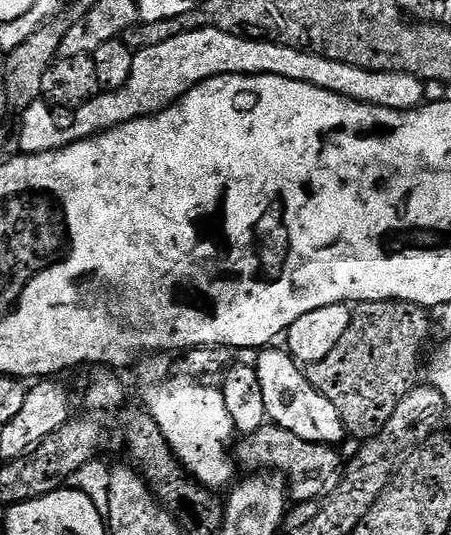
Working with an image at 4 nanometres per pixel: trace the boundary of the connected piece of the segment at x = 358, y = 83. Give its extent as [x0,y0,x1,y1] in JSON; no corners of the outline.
[17,29,426,153]

